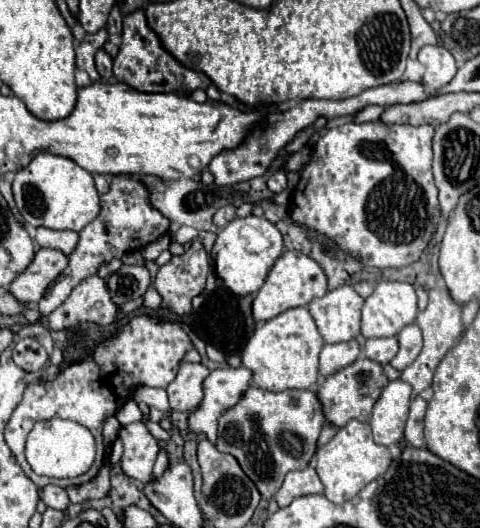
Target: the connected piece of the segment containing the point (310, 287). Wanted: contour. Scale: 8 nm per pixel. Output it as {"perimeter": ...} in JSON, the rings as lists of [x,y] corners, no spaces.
{"perimeter":[[[286,250],[276,260],[276,264],[272,266],[272,270],[268,272],[266,282],[258,290],[258,296],[254,296],[252,316],[254,316],[256,322],[266,322],[266,320],[282,314],[288,308],[308,306],[310,300],[314,300],[318,296],[324,296],[326,292],[328,292],[328,288],[326,288],[326,276],[324,276],[322,268],[312,258],[304,256],[302,252]]]}

